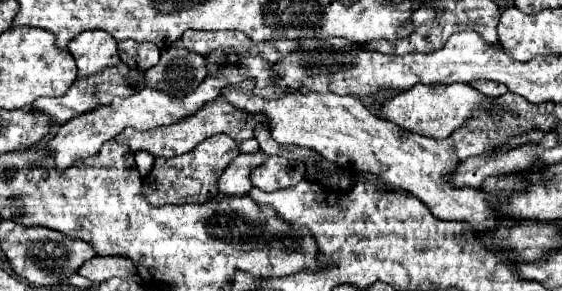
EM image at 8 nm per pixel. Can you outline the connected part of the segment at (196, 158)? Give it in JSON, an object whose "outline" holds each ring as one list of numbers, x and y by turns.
{"outline":[[213,134,205,138,205,142,197,144,197,150,191,150,183,156,173,158,157,158,153,164,153,170,143,178,143,194,147,202,153,206,163,204,203,204,217,196,217,180,219,174,229,166,229,162,239,154,237,142,229,138,227,134]]}

